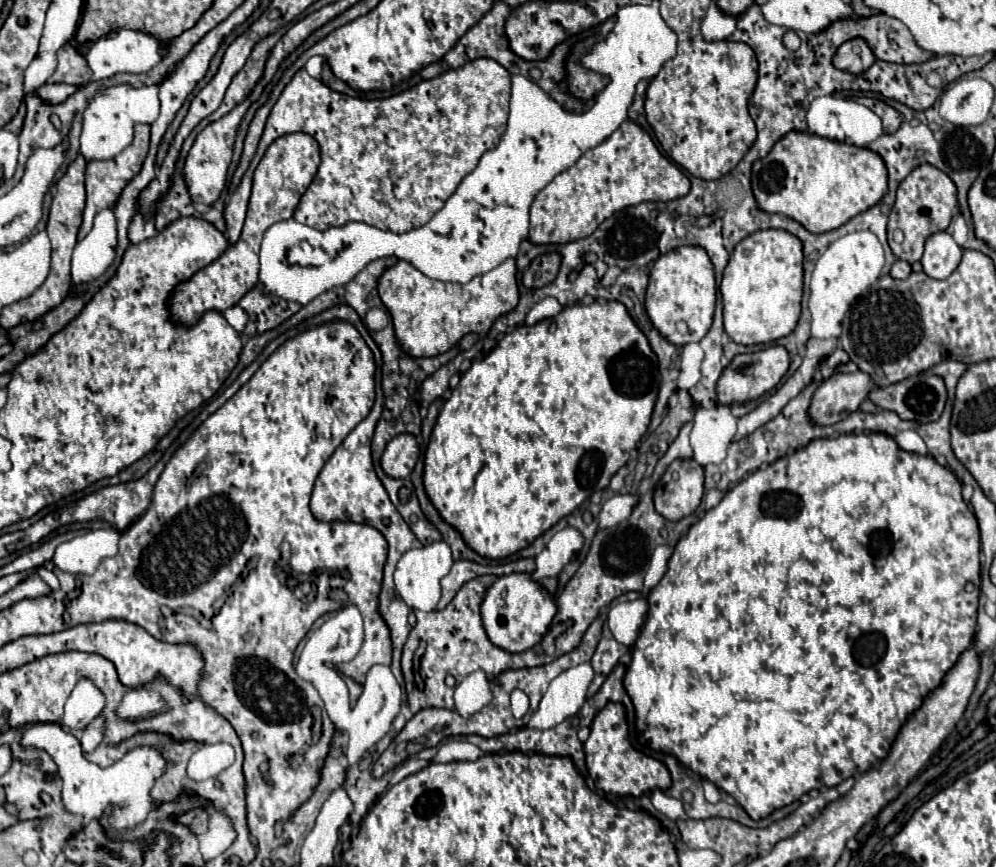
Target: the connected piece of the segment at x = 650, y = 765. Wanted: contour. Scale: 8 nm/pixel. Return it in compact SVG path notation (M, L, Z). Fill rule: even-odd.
M609 702L595 716L591 724L591 734L583 746L585 746L585 760L587 760L589 776L595 780L595 788L601 788L605 794L639 798L639 796L651 794L653 790L665 792L671 788L671 776L665 764L633 750L633 746L629 744L625 710L621 704Z

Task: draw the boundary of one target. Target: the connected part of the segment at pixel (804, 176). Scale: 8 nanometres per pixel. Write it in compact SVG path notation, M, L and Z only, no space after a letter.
M789 132L775 144L775 148L771 148L765 158L755 160L755 164L751 166L751 190L759 210L769 214L783 214L803 224L805 230L821 234L843 226L853 216L875 206L887 192L887 170L881 156L867 148L849 146L805 132Z

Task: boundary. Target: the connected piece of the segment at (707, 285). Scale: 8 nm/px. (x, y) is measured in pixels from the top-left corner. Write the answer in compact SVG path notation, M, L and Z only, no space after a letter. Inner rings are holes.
M681 246L655 260L645 292L645 310L653 328L667 342L685 346L689 342L699 342L709 332L717 300L715 294L715 276L707 252L697 246Z

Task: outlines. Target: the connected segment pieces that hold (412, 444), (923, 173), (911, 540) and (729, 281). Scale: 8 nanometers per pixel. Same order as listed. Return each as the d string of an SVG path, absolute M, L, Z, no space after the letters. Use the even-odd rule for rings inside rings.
M399 434L391 440L381 456L381 468L391 478L407 478L417 462L419 448L415 436Z
M921 164L901 182L901 186L897 188L897 200L895 200L895 206L889 214L889 224L887 224L889 246L899 260L907 260L909 264L921 260L923 244L925 244L927 236L941 232L941 230L947 230L949 220L951 220L951 212L957 206L955 194L957 194L957 190L955 190L955 184L951 182L951 178L931 164ZM895 228L901 228L905 234L905 240L901 244L897 244L893 240Z
M843 434L837 438L813 440L805 448L799 448L797 452L775 460L769 468L755 470L753 474L743 478L737 486L727 490L723 500L715 508L707 510L707 514L697 524L693 524L685 536L679 538L679 542L673 550L673 556L669 560L669 568L667 568L665 576L661 578L661 582L647 594L647 602L649 602L649 612L647 612L647 618L645 618L645 624L643 624L643 630L641 630L637 642L631 646L631 664L629 664L625 678L623 678L623 686L635 706L635 726L637 726L641 738L645 740L645 744L651 750L675 756L683 766L687 766L689 770L693 770L701 778L713 782L719 790L733 796L737 800L737 804L753 820L761 820L761 818L767 818L777 808L797 802L803 794L807 794L811 790L833 788L851 776L867 772L871 766L875 766L879 760L883 760L889 754L891 744L895 742L895 738L897 738L901 726L907 722L909 714L913 714L923 704L923 700L929 696L929 692L933 692L935 688L941 686L945 674L955 666L959 656L971 646L973 632L975 632L975 620L977 620L977 608L979 608L979 526L977 526L973 512L969 510L969 506L961 498L961 482L957 480L957 476L951 470L947 470L945 466L937 464L931 456L903 452L897 448L895 440L887 434Z
M759 230L749 234L735 246L723 272L719 292L723 298L725 332L733 342L743 346L757 346L791 334L801 316L801 240L785 230Z

